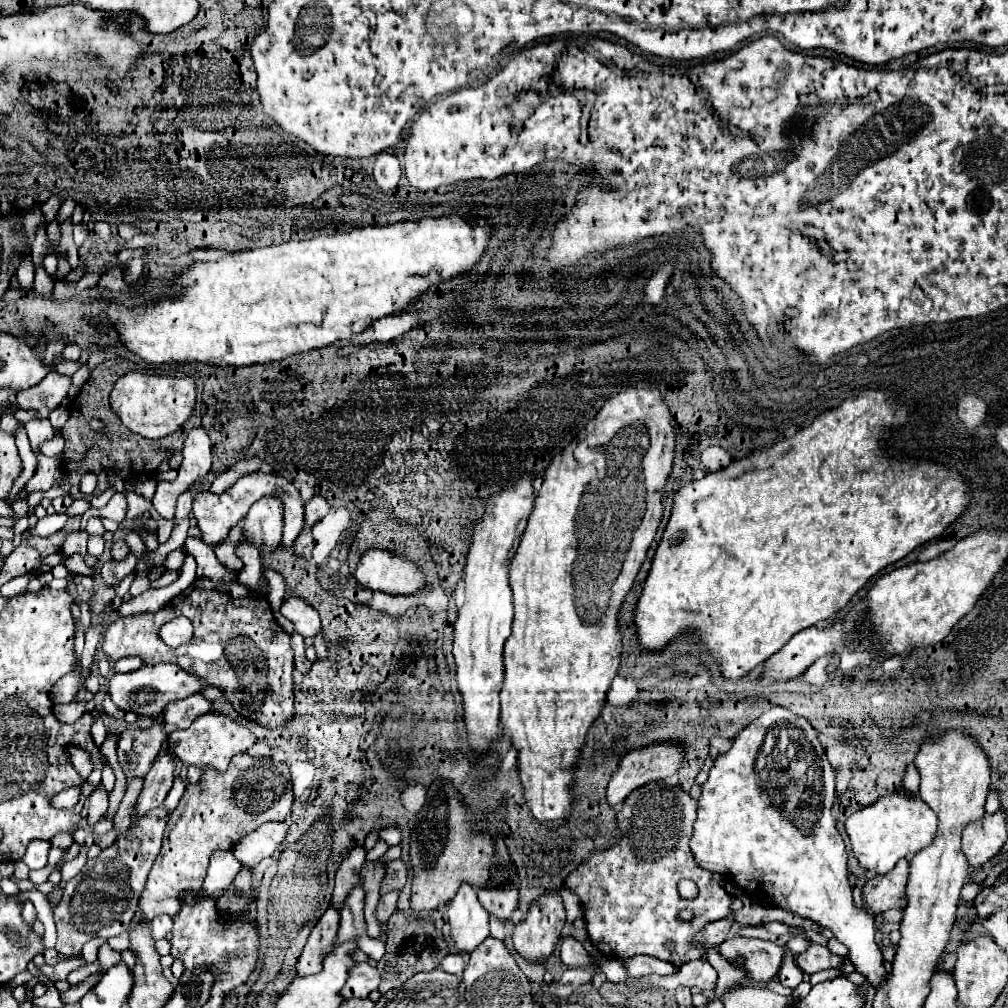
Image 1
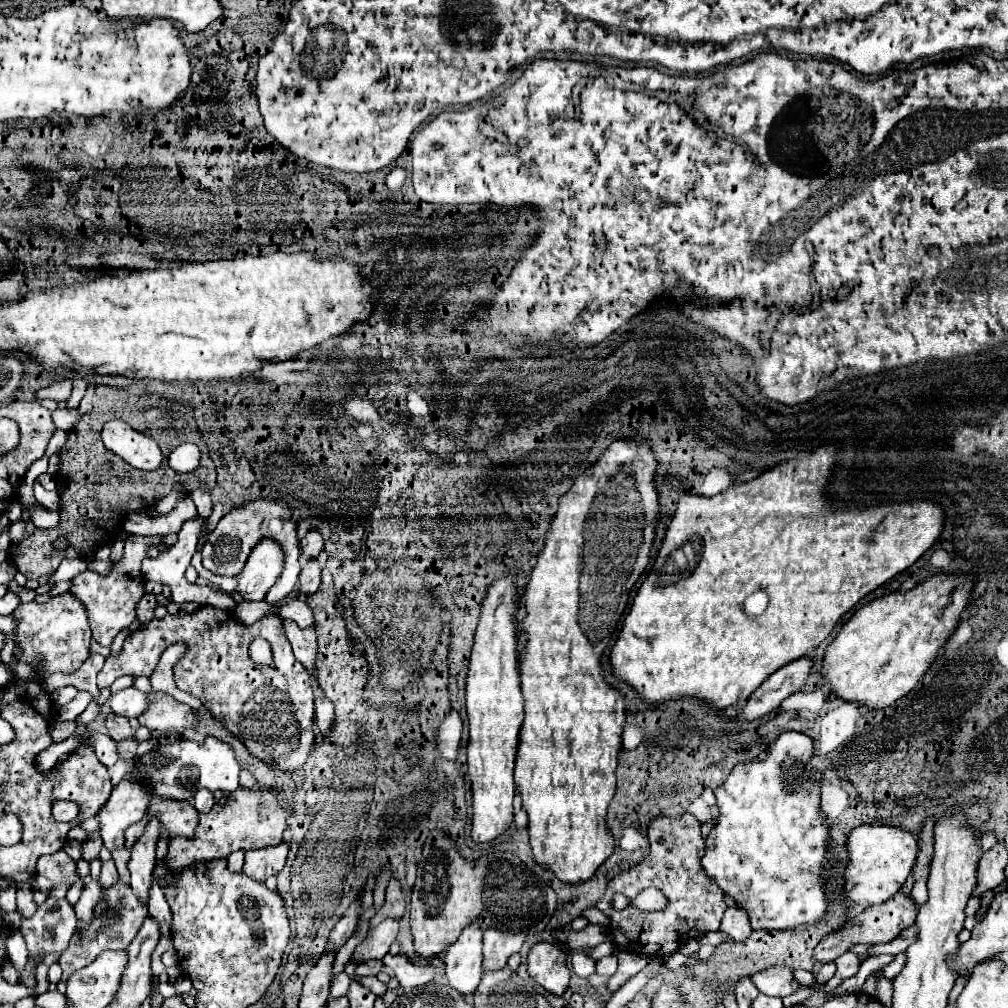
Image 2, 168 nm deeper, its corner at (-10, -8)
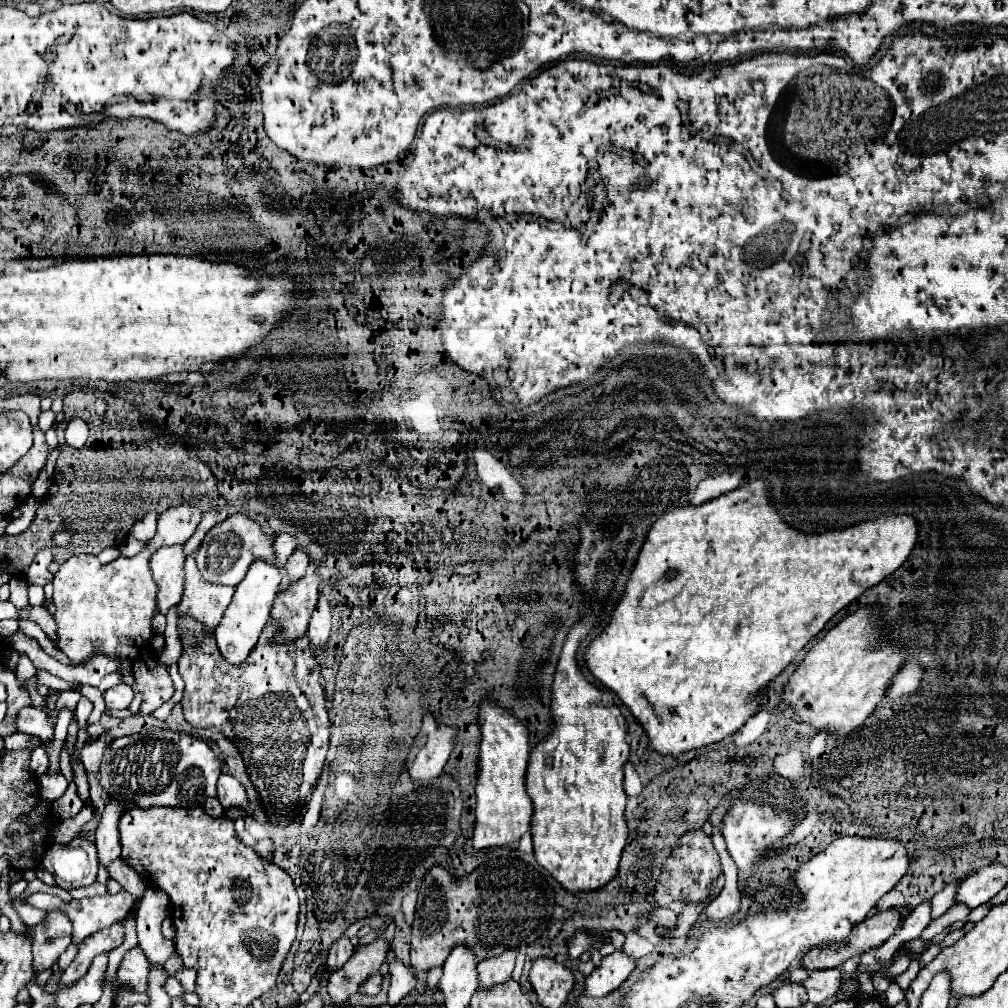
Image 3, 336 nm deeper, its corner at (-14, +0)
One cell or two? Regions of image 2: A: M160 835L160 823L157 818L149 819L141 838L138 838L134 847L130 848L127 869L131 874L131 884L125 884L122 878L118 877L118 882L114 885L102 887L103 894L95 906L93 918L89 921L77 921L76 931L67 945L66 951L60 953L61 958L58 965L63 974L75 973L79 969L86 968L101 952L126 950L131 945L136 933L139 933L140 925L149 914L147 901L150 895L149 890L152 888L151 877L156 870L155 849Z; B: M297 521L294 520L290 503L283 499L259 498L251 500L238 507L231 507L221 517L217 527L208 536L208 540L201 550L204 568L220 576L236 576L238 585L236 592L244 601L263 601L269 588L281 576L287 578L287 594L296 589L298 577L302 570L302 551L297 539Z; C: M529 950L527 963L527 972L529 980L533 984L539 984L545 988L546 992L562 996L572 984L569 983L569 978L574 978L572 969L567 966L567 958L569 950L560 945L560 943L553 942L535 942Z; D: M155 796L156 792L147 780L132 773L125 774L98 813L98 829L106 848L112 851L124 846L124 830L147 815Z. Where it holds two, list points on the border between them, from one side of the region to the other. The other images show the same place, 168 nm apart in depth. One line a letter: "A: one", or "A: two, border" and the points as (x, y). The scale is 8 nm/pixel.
A: two, border (130, 884), (131, 890), (146, 903)
B: two, border (283, 571), (282, 548), (273, 539), (263, 538), (250, 551), (237, 576)
C: one
D: one

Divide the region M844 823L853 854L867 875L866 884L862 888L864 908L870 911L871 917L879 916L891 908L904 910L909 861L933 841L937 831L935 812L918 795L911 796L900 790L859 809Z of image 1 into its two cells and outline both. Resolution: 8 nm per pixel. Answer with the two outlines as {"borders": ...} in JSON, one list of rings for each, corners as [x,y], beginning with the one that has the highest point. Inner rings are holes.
{"borders":[[[[904,790],[878,798],[870,806],[851,814],[844,823],[853,854],[867,878],[892,872],[901,859],[910,861],[933,841],[937,831],[935,812],[923,803],[921,797],[908,795]]],[[[901,859],[892,872],[867,878],[862,888],[862,903],[864,908],[870,911],[871,917],[879,916],[891,908],[904,910],[908,871],[909,861]]]]}

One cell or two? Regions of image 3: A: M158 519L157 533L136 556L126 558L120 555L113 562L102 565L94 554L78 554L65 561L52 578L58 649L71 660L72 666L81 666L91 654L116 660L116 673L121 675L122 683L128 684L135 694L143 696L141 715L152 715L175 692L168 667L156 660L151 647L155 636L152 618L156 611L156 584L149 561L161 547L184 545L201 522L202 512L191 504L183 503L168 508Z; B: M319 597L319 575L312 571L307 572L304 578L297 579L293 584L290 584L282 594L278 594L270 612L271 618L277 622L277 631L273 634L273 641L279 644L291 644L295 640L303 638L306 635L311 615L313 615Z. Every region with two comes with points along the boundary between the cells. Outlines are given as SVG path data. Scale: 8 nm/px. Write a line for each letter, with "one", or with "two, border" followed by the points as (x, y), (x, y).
A: one
B: one

